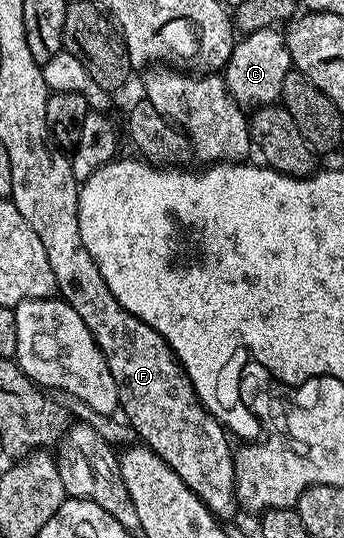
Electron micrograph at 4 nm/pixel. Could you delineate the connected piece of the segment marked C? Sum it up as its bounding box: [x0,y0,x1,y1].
[223,30,293,109]

